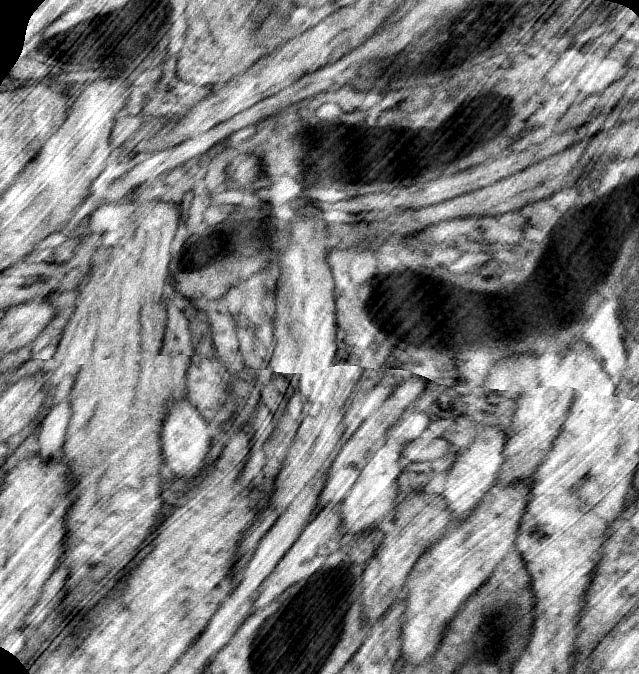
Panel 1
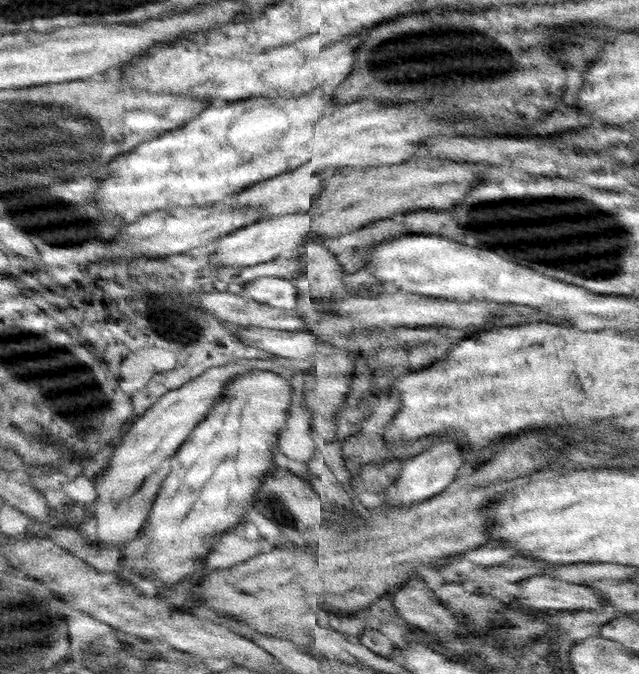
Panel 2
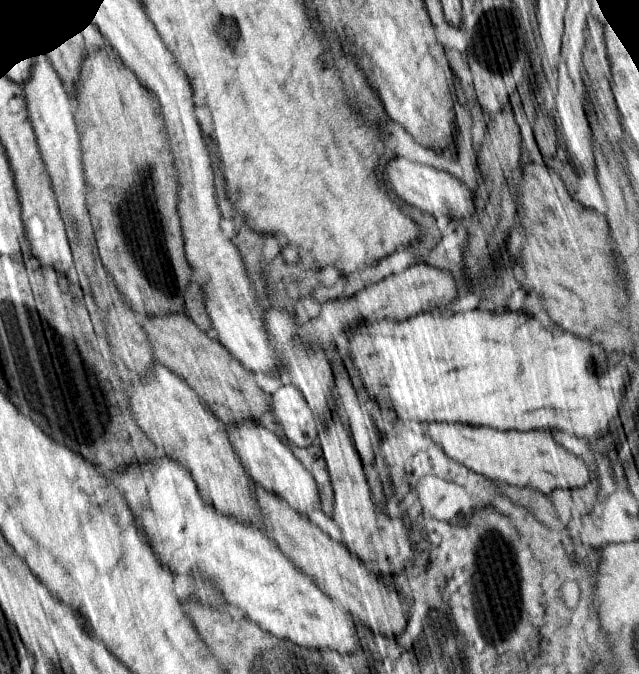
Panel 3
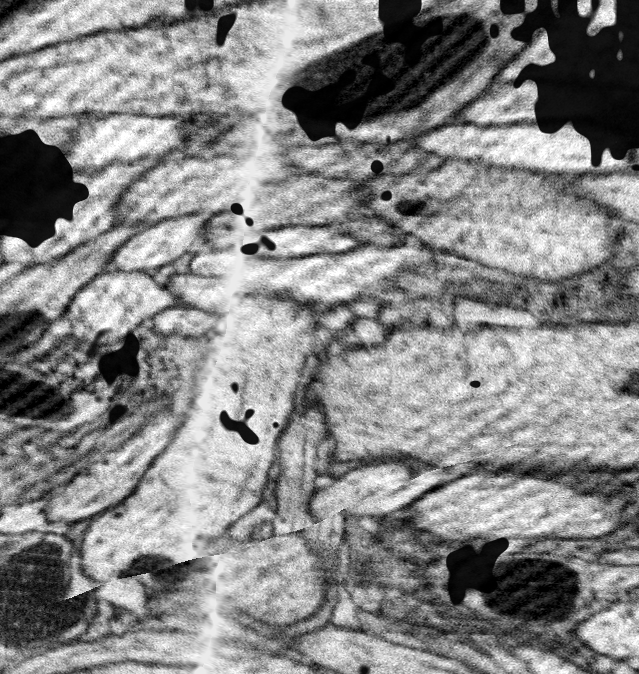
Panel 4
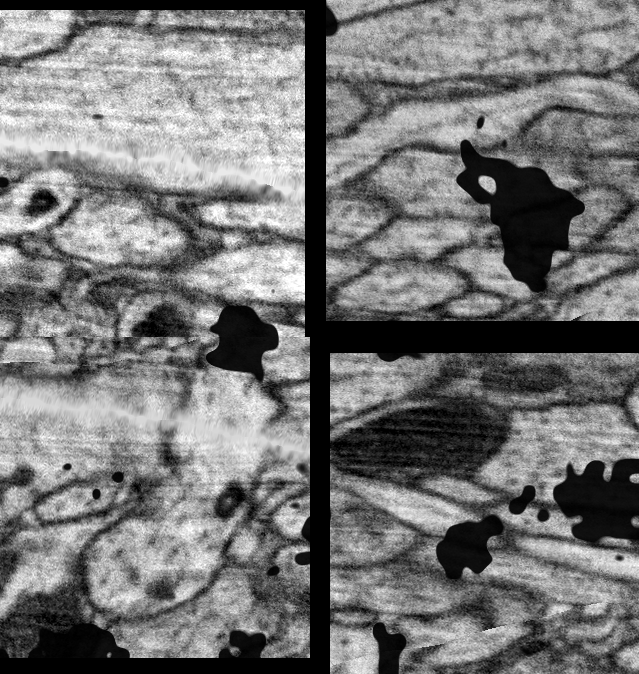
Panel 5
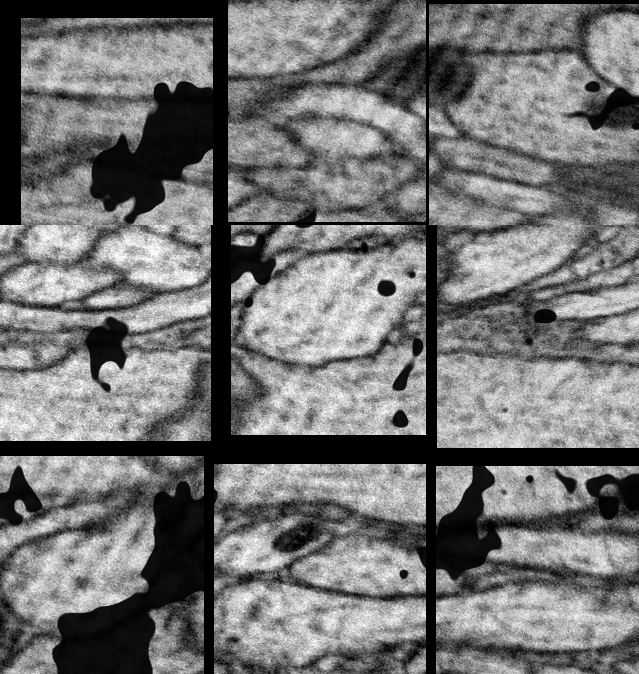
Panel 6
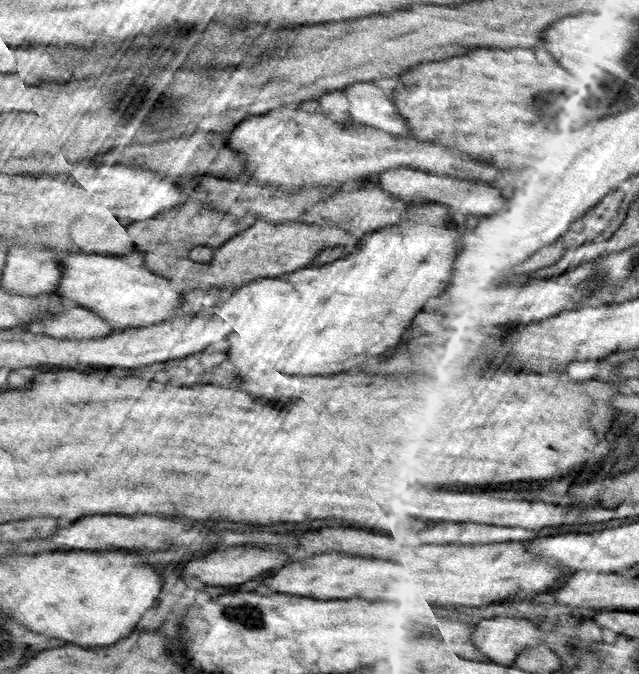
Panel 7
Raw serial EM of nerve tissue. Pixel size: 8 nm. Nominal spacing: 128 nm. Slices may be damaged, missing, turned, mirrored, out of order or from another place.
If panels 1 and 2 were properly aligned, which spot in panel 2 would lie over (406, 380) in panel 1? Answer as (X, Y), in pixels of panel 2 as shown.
(246, 316)

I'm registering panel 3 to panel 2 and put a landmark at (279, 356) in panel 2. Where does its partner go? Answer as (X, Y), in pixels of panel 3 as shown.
(351, 367)

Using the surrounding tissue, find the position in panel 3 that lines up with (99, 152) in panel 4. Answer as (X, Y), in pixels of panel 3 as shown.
(235, 607)

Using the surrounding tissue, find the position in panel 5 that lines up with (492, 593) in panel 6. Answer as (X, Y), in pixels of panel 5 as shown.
(190, 253)

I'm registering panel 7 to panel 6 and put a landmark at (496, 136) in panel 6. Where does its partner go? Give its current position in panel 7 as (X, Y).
(472, 138)

